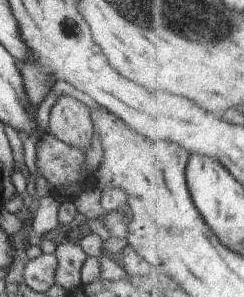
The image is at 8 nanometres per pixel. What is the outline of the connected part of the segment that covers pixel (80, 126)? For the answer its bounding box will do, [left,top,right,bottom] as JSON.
[48,95,93,152]

